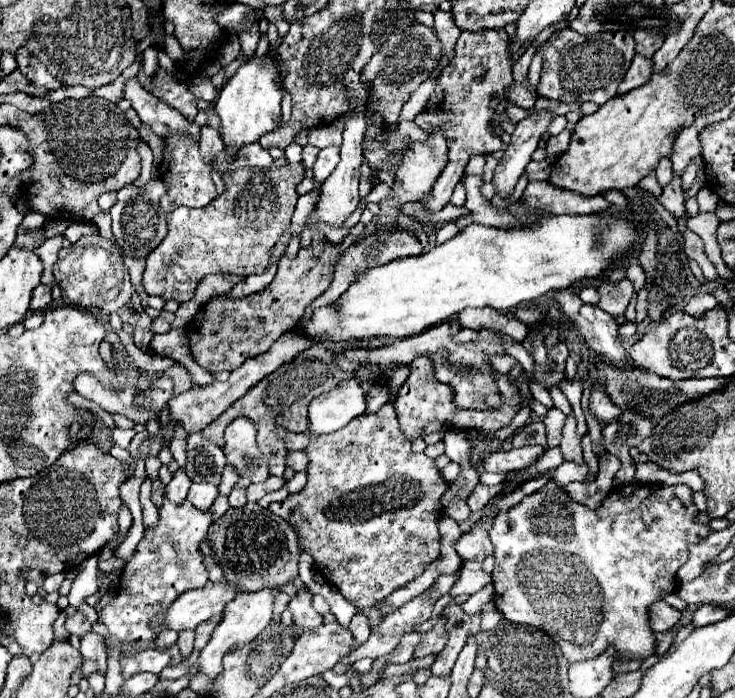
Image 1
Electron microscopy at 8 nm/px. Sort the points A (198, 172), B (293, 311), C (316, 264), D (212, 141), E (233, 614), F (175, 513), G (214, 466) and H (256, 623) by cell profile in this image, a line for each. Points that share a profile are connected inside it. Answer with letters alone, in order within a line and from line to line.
A
B C
D
E H
F
G

